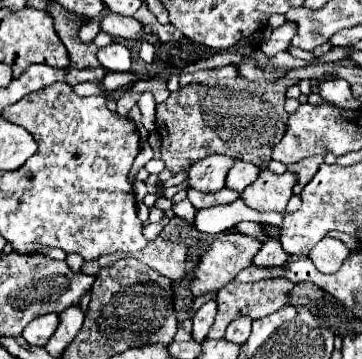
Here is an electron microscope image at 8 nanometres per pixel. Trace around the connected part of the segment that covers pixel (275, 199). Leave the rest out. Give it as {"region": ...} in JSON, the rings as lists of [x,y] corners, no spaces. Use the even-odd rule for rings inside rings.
{"region":[[[263,168],[259,172],[259,178],[247,186],[241,196],[245,200],[257,200],[259,204],[263,202],[261,210],[275,210],[275,212],[285,212],[285,206],[293,194],[293,186],[297,182],[297,176],[293,172],[285,174],[273,174],[269,168]]]}

